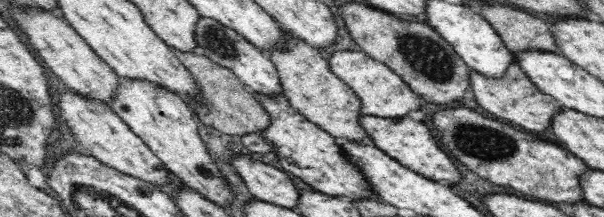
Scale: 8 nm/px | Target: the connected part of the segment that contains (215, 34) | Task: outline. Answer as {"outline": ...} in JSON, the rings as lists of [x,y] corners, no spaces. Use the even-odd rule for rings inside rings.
{"outline":[[[200,16],[196,23],[195,37],[197,47],[204,52],[205,57],[230,69],[251,92],[267,96],[282,94],[282,85],[280,85],[280,77],[275,64],[267,54],[239,35],[234,29],[223,25],[216,19]]]}

